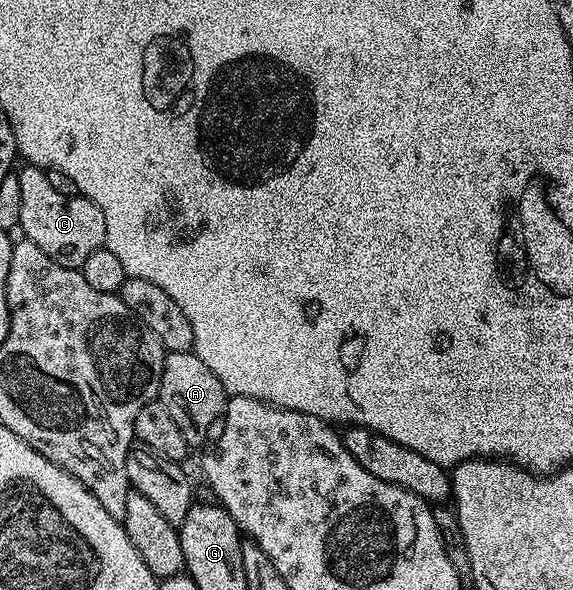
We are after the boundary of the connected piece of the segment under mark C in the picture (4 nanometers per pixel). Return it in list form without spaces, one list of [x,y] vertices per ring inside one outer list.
[[[24,166],[24,171],[18,172],[19,184],[21,185],[21,217],[19,218],[19,227],[26,238],[32,239],[57,265],[62,267],[82,268],[85,257],[93,253],[97,248],[104,246],[107,241],[105,233],[105,217],[101,214],[101,209],[93,205],[93,201],[83,198],[77,194],[73,197],[65,197],[65,193],[57,193],[53,185],[49,185],[47,171],[41,167]]]

